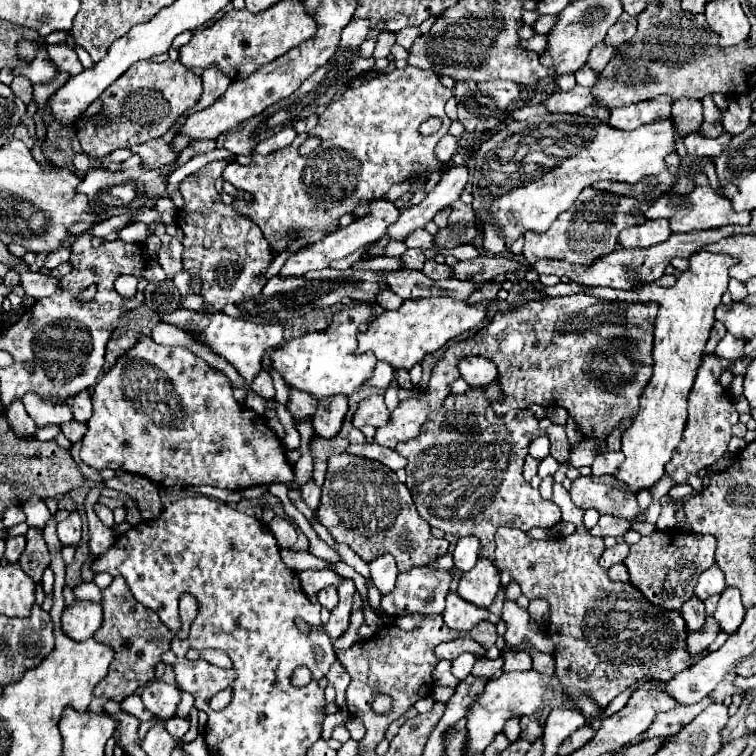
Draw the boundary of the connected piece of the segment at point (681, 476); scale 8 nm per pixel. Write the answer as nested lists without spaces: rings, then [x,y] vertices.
[[[709,354],[703,358],[703,364],[697,372],[695,384],[687,398],[687,424],[683,430],[683,440],[679,442],[679,448],[675,448],[675,456],[669,460],[665,472],[675,478],[677,484],[687,484],[689,474],[697,474],[699,470],[711,466],[715,460],[719,460],[727,452],[727,444],[731,440],[731,426],[739,422],[739,414],[727,396],[727,390],[721,388],[719,376],[721,372],[729,370],[731,362],[723,360],[715,354]]]

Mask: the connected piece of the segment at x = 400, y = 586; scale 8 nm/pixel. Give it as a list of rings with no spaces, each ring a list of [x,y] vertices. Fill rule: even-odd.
[[[425,566],[401,572],[391,594],[381,598],[381,606],[389,616],[441,614],[449,592],[451,576],[445,570],[429,570]]]

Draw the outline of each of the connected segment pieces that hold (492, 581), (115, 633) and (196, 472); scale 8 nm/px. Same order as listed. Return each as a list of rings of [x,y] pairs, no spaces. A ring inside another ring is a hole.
[[[479,558],[475,568],[461,576],[457,594],[463,600],[467,600],[479,608],[489,608],[499,586],[501,586],[501,582],[499,582],[497,568],[487,558]]]
[[[115,578],[111,586],[103,590],[103,624],[95,632],[95,640],[113,648],[115,658],[109,666],[109,674],[95,686],[93,696],[101,696],[107,700],[121,702],[125,696],[133,694],[137,688],[143,688],[149,680],[153,680],[153,672],[161,654],[169,650],[171,640],[175,634],[159,620],[159,616],[145,606],[141,606],[127,588],[123,578]]]
[[[141,338],[125,356],[121,356],[117,360],[117,364],[97,382],[95,392],[93,392],[93,416],[87,422],[87,434],[81,440],[81,452],[79,452],[81,460],[87,466],[93,466],[95,470],[123,470],[123,472],[131,472],[131,474],[139,474],[159,486],[185,486],[185,484],[211,484],[217,488],[225,488],[225,490],[245,490],[251,486],[261,486],[261,484],[271,484],[271,482],[291,482],[295,472],[293,466],[287,462],[285,458],[285,448],[281,444],[281,440],[277,438],[277,434],[269,428],[267,420],[259,414],[253,414],[251,408],[235,402],[233,398],[233,390],[231,390],[231,382],[225,374],[221,374],[219,370],[207,366],[199,356],[195,356],[193,352],[189,352],[187,348],[179,348],[179,346],[159,346],[155,344],[151,338]]]

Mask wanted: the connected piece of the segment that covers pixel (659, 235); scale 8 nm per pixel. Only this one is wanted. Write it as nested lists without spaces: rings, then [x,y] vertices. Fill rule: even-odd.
[[[647,220],[641,226],[633,226],[621,232],[621,248],[649,248],[659,242],[665,242],[671,236],[667,220]]]

